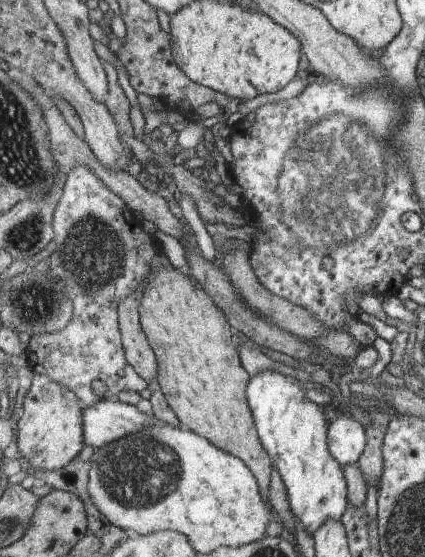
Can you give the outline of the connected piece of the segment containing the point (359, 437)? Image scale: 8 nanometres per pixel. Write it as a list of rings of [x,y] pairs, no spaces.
[[[348,410],[333,419],[328,431],[328,448],[344,467],[359,462],[367,444],[367,427],[352,418]]]

